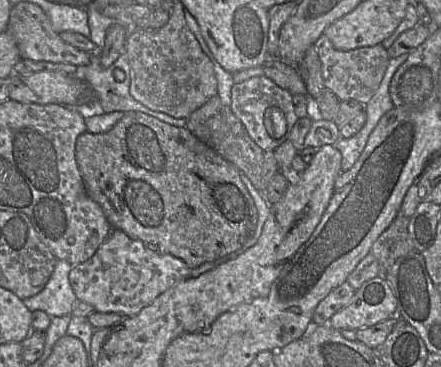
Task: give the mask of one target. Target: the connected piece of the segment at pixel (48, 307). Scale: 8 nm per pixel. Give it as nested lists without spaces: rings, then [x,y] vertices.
[[[57,259],[44,288],[38,294],[23,300],[26,307],[31,312],[42,310],[51,318],[71,314],[78,302],[69,281],[72,267],[70,263]]]

